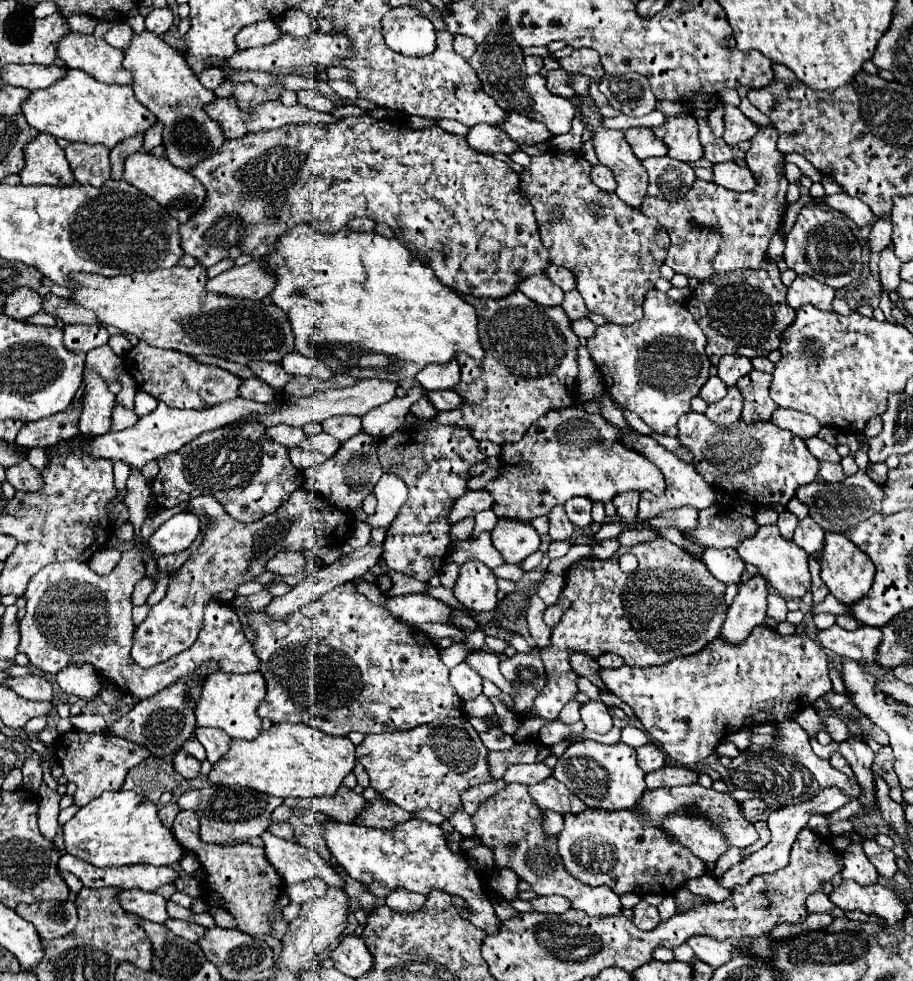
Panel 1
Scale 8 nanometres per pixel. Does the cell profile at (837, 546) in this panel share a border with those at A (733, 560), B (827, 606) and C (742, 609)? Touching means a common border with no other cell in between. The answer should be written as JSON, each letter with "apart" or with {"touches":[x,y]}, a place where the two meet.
{"A":"apart","B":{"touches":[837,599]},"C":"apart"}

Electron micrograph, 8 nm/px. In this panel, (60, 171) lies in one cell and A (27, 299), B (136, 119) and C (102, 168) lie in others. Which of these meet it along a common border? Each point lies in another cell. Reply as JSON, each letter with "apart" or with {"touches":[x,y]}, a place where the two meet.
{"A":"apart","B":{"touches":[48,133]},"C":{"touches":[69,165]}}

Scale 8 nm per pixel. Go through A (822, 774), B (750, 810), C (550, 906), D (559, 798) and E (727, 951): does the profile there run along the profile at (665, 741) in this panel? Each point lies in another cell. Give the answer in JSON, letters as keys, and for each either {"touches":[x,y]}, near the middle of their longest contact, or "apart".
{"A":{"touches":[783,720]},"B":"apart","C":"apart","D":"apart","E":"apart"}

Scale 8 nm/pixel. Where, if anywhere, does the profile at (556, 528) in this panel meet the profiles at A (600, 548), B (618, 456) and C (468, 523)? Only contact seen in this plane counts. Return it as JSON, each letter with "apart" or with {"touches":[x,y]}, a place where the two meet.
{"A":"apart","B":{"touches":[553,507]},"C":"apart"}

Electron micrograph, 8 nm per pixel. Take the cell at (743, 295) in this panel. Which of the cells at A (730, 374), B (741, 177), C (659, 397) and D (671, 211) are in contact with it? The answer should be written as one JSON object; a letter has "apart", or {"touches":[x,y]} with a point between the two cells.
{"A":{"touches":[732,354]},"B":"apart","C":{"touches":[702,331]},"D":{"touches":[734,270]}}

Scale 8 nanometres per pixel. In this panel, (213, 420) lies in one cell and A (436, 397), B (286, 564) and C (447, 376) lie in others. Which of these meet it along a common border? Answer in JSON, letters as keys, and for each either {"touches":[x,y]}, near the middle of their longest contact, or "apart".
{"A":"apart","B":"apart","C":"apart"}

